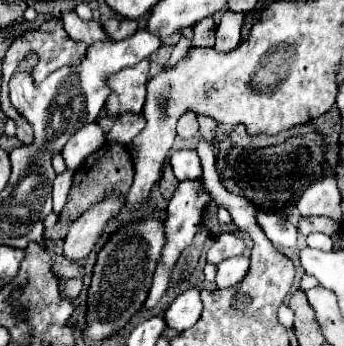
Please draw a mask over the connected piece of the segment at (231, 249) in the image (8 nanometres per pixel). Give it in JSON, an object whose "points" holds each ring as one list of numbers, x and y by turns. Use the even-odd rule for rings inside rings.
{"points":[[221,233,215,237,215,243,207,251,207,261,213,265,219,265,223,259,237,257,245,251,245,243,235,233]]}

